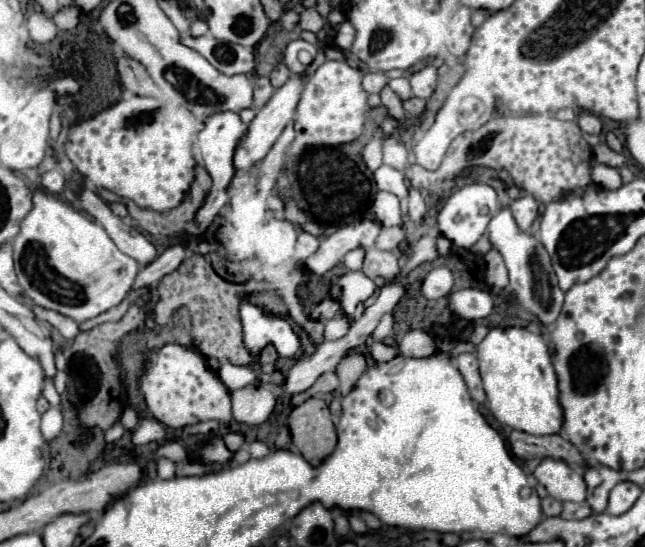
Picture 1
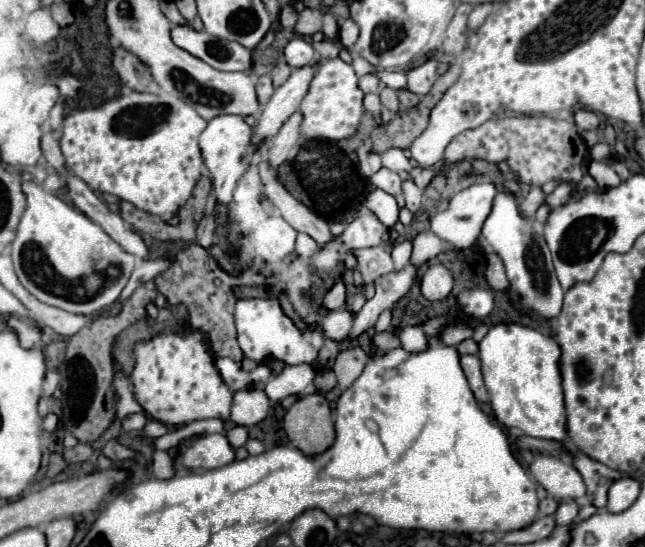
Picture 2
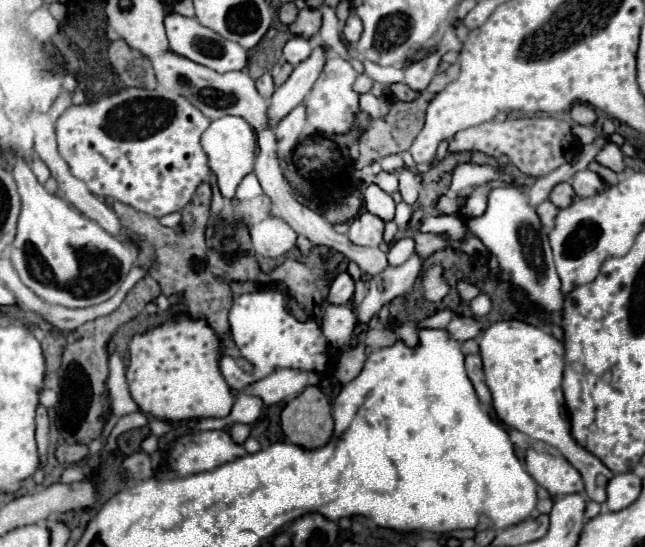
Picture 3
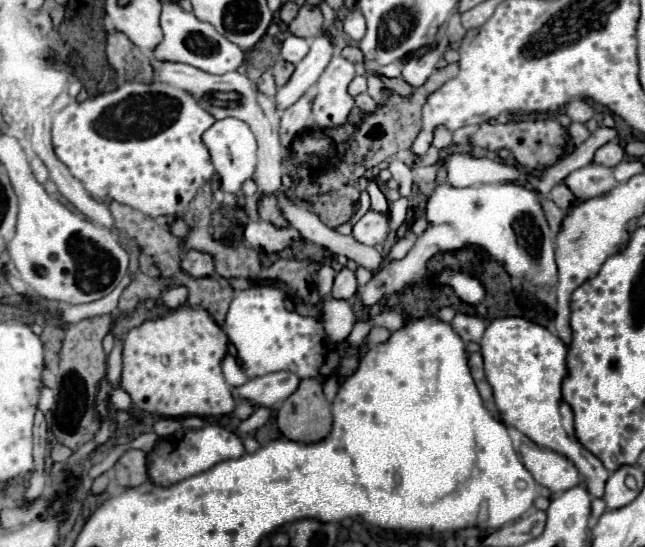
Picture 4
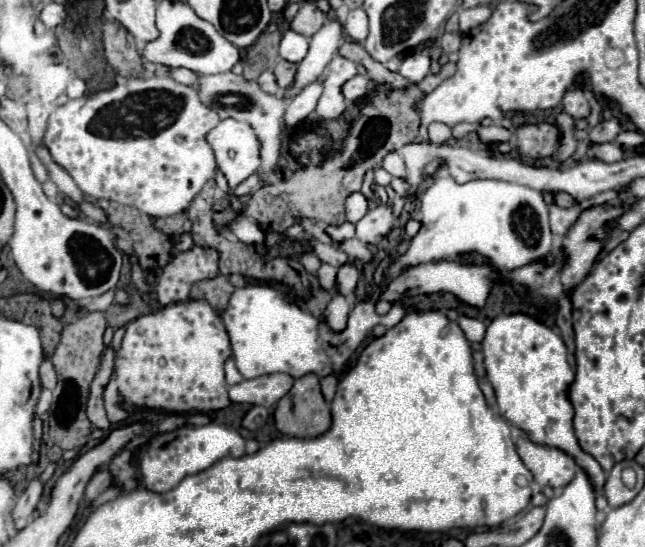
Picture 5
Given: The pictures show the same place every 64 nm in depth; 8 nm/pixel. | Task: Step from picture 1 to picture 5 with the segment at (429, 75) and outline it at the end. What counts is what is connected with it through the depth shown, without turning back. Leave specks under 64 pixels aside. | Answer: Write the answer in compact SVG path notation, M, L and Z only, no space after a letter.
M424 48L424 50L418 50L418 52L412 52L408 54L404 60L402 60L402 66L400 66L400 74L404 78L408 78L410 82L420 82L424 80L424 76L430 72L430 50Z

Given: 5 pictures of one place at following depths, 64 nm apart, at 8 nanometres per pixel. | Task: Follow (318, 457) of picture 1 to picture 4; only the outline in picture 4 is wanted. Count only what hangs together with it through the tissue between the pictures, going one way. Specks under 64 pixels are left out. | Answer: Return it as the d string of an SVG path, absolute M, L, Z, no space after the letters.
M302 380L298 392L284 400L278 410L278 428L288 440L302 444L320 442L330 434L330 402L318 380Z

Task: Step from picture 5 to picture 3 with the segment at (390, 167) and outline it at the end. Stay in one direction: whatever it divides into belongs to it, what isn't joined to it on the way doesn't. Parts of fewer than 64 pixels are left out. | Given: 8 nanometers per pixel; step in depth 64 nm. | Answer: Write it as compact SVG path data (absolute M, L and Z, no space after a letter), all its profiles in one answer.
M400 168L398 170L398 178L400 178L400 194L402 194L404 202L412 206L418 200L418 182L416 182L416 176L410 170Z

